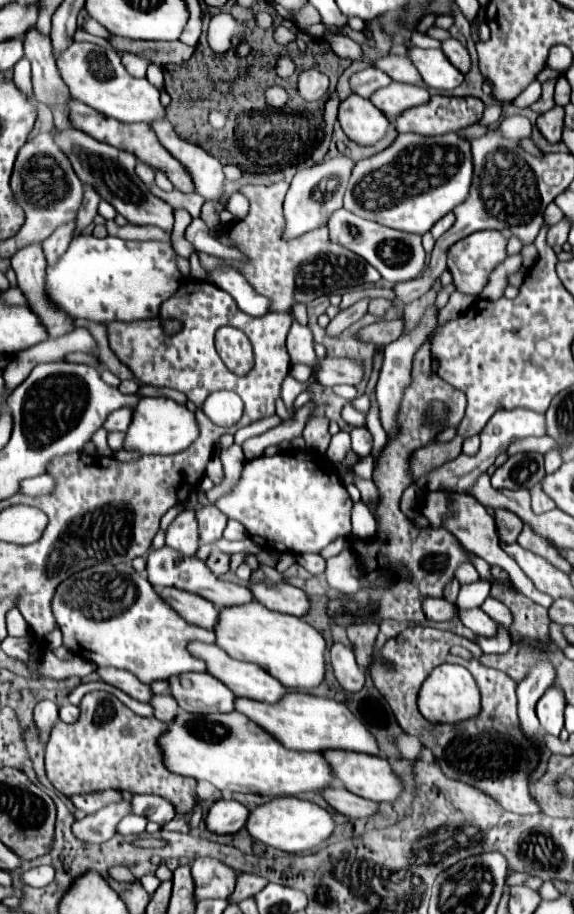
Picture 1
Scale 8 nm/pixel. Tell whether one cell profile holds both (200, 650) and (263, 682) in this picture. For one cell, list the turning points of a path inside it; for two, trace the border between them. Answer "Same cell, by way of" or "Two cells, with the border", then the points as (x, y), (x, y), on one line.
Same cell, by way of (228, 674)

